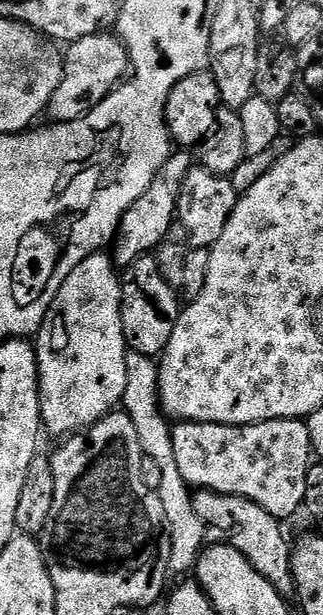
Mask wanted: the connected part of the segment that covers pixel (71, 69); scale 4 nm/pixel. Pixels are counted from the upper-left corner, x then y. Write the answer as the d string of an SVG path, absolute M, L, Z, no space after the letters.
M111 32L95 33L71 42L64 53L64 74L58 91L50 99L46 113L53 122L77 121L86 117L98 103L109 95L129 76L130 58L119 37Z

